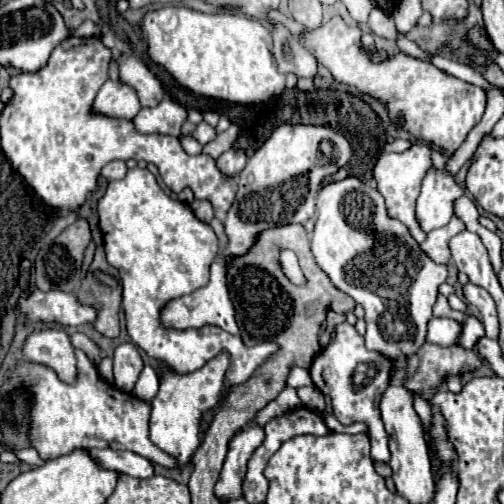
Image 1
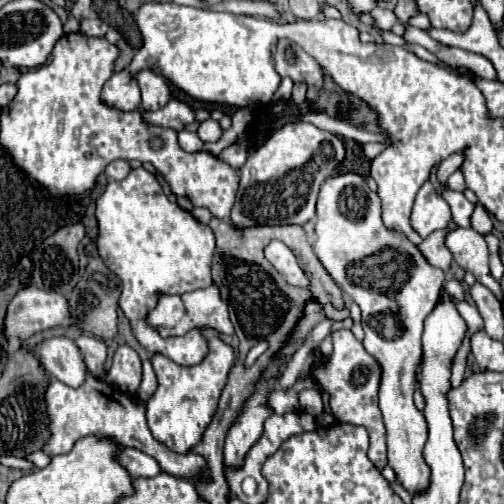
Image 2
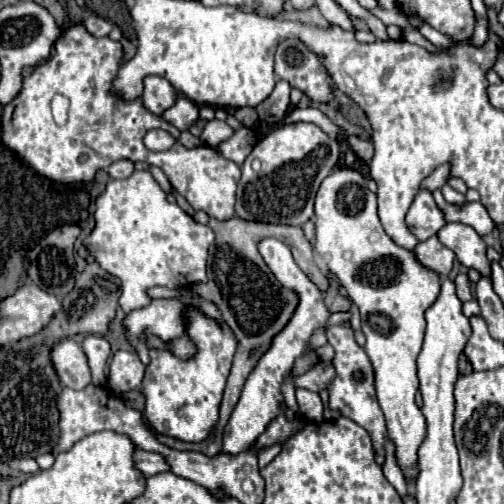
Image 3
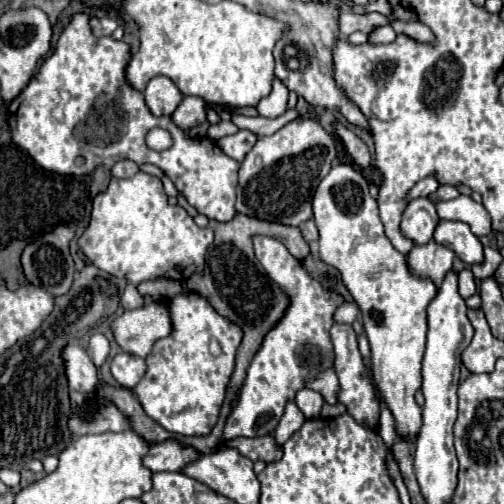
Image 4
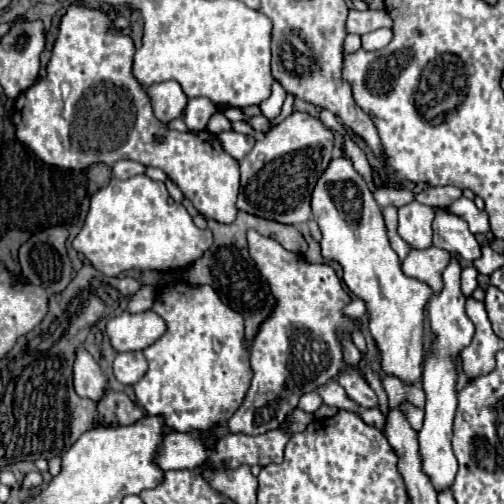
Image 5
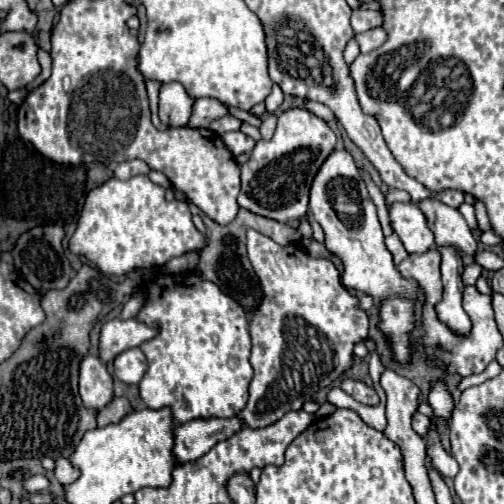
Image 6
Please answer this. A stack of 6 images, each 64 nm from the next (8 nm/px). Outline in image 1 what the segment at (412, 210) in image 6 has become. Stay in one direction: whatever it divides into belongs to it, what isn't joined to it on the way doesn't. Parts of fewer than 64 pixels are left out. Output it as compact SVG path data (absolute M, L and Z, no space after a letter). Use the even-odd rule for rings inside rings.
M432 166L422 180L422 192L420 192L420 198L418 198L418 204L416 204L416 216L418 216L422 230L430 232L434 228L446 226L450 222L452 214L454 214L454 200L460 198L460 196L464 196L464 188L454 180L454 176L444 168L436 170Z

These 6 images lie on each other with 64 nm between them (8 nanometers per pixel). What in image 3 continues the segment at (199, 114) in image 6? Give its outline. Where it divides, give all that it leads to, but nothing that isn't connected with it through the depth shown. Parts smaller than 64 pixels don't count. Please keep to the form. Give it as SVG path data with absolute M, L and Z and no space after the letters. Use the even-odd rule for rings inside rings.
M180 96L172 108L162 112L162 118L178 130L188 130L198 120L198 106L190 98Z

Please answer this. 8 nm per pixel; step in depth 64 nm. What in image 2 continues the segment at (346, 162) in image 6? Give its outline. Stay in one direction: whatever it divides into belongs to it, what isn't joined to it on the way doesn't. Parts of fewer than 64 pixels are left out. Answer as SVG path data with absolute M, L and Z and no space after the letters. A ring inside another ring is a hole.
M342 174L328 178L322 184L322 190L318 194L316 204L316 242L314 252L326 272L332 276L332 280L362 308L362 326L366 332L364 348L368 354L372 354L380 366L382 366L382 382L380 382L380 410L388 434L388 464L396 472L398 484L408 490L412 496L420 492L420 488L428 488L428 464L424 464L424 444L428 438L428 428L424 414L414 406L412 394L416 388L416 366L422 356L422 332L424 332L424 320L434 310L440 288L444 282L444 272L432 264L418 252L418 248L400 236L400 232L390 230L382 222L382 208L380 208L380 196L372 192L366 186L366 180L358 174ZM384 248L394 248L402 254L410 256L410 264L352 264L364 258L374 256L376 252Z

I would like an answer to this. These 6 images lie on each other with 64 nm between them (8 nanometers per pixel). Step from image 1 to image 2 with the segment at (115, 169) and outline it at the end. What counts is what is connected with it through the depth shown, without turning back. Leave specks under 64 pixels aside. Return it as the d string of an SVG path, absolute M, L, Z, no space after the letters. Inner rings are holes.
M114 160L104 170L104 174L112 180L122 180L122 178L128 176L128 172L130 172L130 164L126 160Z

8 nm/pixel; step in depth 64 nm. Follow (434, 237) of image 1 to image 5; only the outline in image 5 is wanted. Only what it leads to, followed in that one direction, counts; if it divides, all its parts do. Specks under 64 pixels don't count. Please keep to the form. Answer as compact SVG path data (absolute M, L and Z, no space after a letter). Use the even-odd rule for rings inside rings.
M430 246L426 250L412 250L402 262L402 270L406 276L426 282L434 292L440 292L442 272L450 264L452 254L448 250Z

